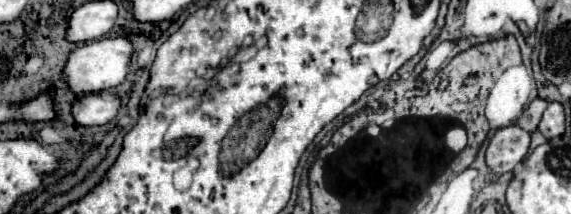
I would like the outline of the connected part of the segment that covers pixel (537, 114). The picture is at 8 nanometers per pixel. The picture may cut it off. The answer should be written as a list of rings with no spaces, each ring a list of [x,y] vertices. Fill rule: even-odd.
[[[535,98],[535,100],[527,106],[527,110],[521,114],[521,118],[517,120],[517,124],[519,124],[523,130],[527,130],[527,132],[535,132],[537,126],[539,126],[539,122],[541,122],[541,116],[543,116],[547,104],[549,104],[549,102],[543,100],[543,98]]]

